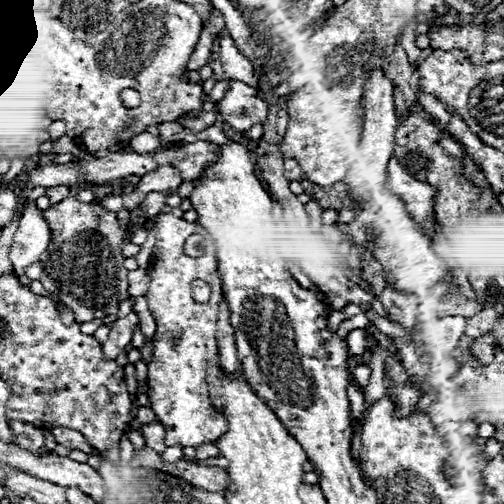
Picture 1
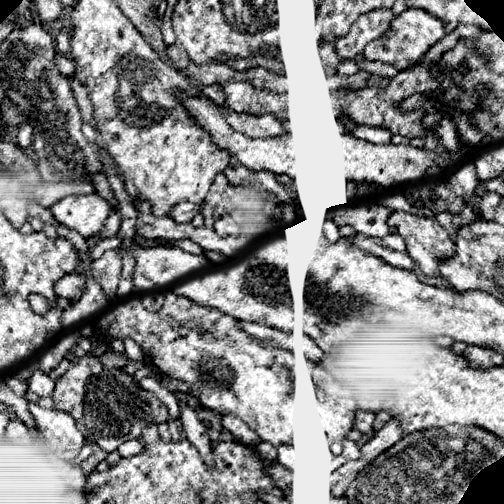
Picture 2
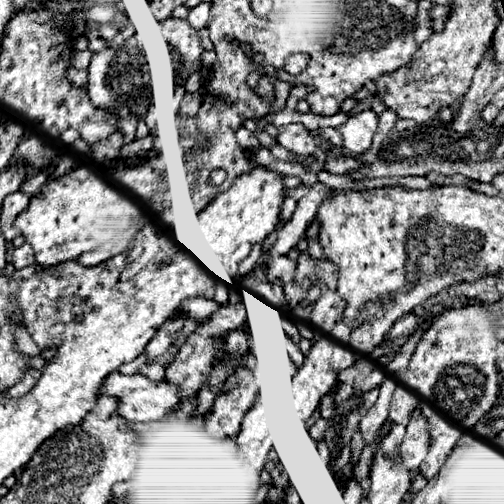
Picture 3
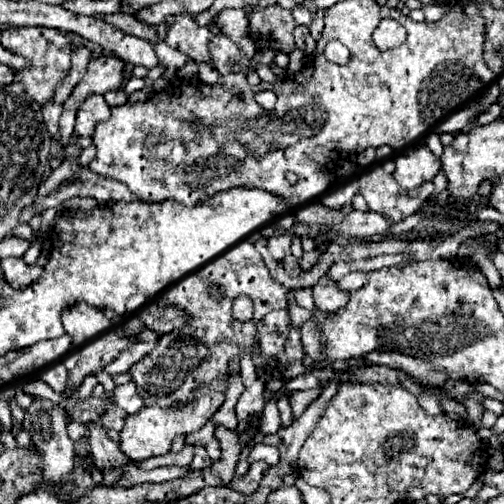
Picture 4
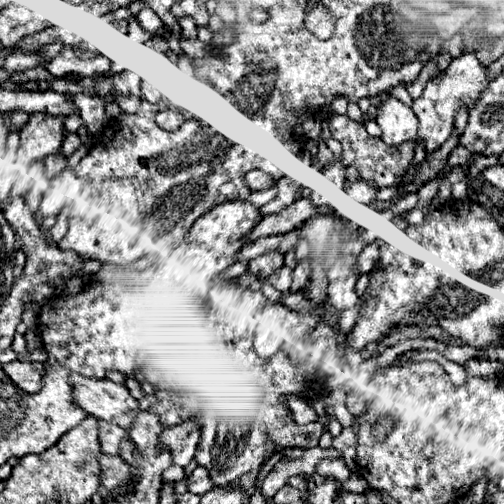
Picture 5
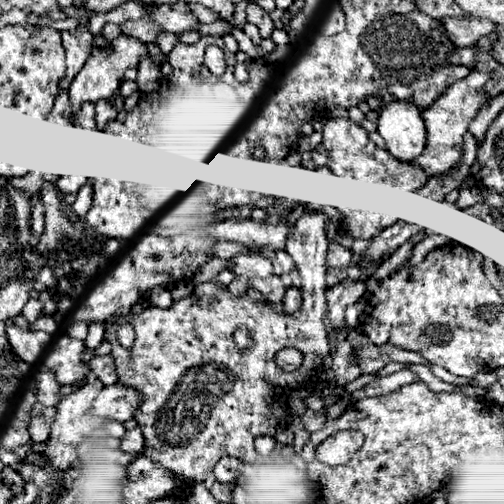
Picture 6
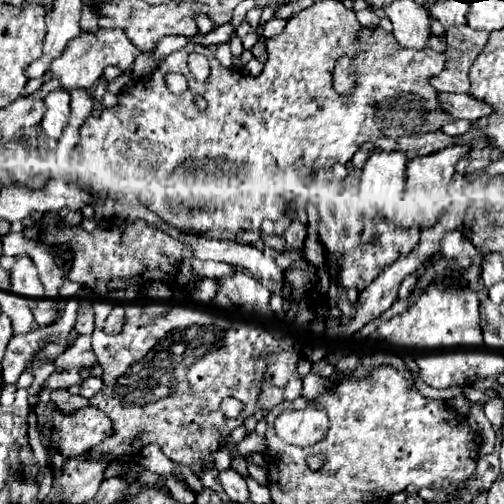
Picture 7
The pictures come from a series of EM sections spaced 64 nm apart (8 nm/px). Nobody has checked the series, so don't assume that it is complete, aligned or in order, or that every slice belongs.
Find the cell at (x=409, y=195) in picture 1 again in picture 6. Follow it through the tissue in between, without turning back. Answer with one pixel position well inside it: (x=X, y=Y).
(x=444, y=308)

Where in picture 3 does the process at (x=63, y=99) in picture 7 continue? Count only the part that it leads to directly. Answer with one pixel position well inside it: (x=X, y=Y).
(x=15, y=204)

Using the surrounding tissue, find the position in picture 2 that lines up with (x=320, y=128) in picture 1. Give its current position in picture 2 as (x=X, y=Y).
(x=158, y=165)

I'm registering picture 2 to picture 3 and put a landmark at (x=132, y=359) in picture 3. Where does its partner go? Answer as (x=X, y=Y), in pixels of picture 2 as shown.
(x=402, y=268)

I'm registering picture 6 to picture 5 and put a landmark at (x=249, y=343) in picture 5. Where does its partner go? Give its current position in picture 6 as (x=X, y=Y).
(x=226, y=331)

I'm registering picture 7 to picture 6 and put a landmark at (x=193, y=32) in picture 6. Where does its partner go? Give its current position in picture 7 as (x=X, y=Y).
(x=181, y=39)

